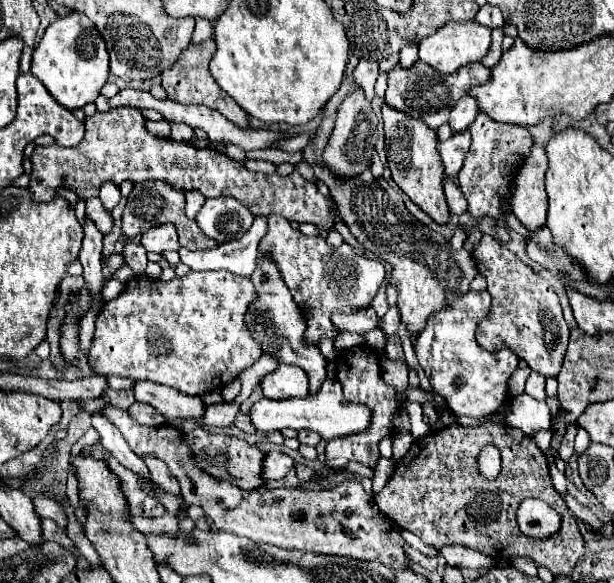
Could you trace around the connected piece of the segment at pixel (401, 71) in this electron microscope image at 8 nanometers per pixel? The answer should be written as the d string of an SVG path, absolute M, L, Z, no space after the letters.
M417 60L411 68L403 68L401 64L397 64L389 70L389 88L385 92L385 104L399 112L409 114L411 118L421 118L431 130L437 130L441 124L447 122L449 112L455 106L455 102L461 96L465 96L471 86L487 82L489 72L491 70L479 62L461 66L455 74L449 74L449 76L435 72L423 60Z

